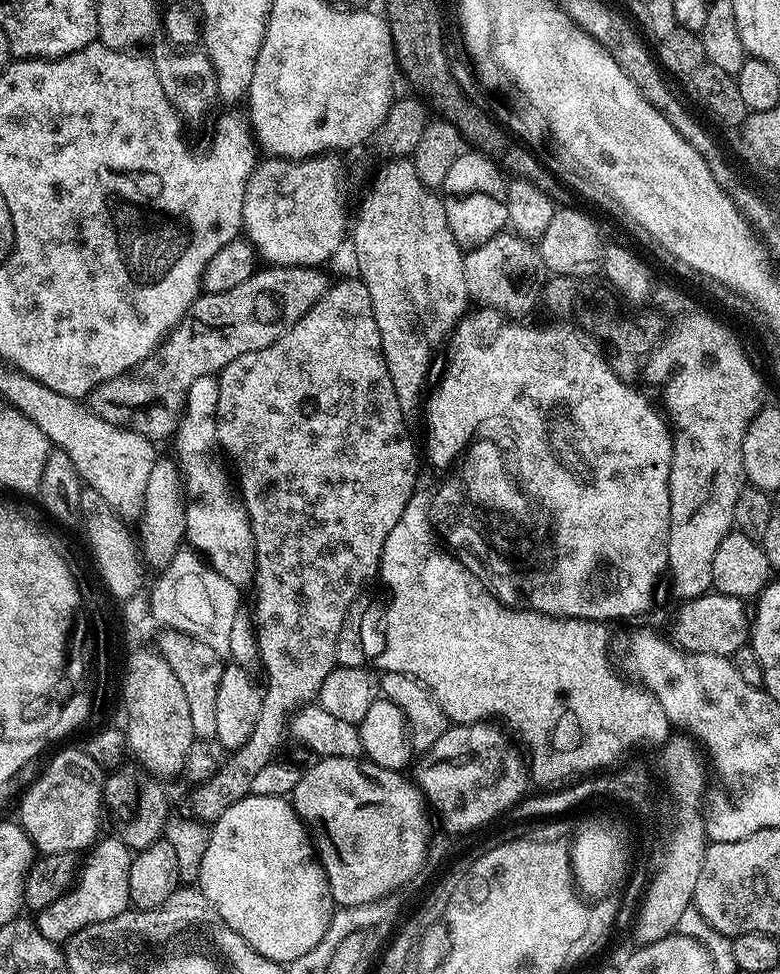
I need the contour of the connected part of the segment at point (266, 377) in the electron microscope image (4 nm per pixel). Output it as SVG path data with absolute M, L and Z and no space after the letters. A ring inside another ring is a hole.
M358 278L340 280L337 284L335 281L335 283L329 287L328 291L322 294L322 298L318 298L318 302L314 302L314 306L310 306L310 310L306 310L306 314L302 318L298 318L298 322L294 322L294 326L290 326L277 338L277 340L270 342L270 346L266 346L262 350L247 352L238 358L234 358L234 362L227 364L225 368L218 373L218 379L220 385L218 386L218 406L216 407L216 443L222 449L223 455L227 457L230 464L230 459L232 459L233 465L231 464L231 467L234 469L234 476L238 481L240 499L244 501L244 505L248 511L248 517L252 523L252 537L254 538L254 546L256 548L256 575L254 577L254 589L256 588L256 648L260 651L260 660L264 663L265 674L268 675L268 685L266 683L263 685L262 691L264 693L264 701L262 702L262 710L258 713L258 722L254 725L254 731L250 733L248 741L246 741L241 748L235 749L235 751L224 760L220 769L217 770L217 773L214 774L213 777L209 778L209 780L204 783L197 783L195 785L194 790L196 790L196 793L192 796L192 809L190 810L191 813L202 822L215 822L227 808L234 806L234 802L238 802L244 796L249 795L250 782L253 780L254 774L258 774L258 770L262 770L262 766L266 766L271 760L277 759L279 752L276 751L279 750L280 743L284 740L284 732L286 736L286 729L289 727L290 717L297 710L317 699L322 682L331 674L332 669L337 667L336 659L334 658L334 650L338 642L338 634L342 630L344 620L353 611L352 603L355 602L356 595L363 590L364 583L366 583L371 576L375 577L377 573L379 573L380 559L382 558L382 550L386 546L386 538L390 534L390 530L394 530L394 522L398 522L398 518L402 518L402 510L406 510L412 493L417 491L418 484L416 484L416 475L420 472L420 460L416 457L416 444L412 441L411 430L408 429L409 421L402 414L402 406L398 406L398 394L394 394L394 382L390 382L390 370L386 366L386 358L382 354L382 338L378 334L378 322L374 318L374 306L370 306L370 290L366 290L366 286Z

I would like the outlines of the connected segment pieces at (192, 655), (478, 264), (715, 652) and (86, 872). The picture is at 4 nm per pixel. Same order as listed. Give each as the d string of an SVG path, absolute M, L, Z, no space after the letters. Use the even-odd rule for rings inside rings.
M174 628L161 631L158 636L158 651L160 657L174 670L178 682L182 682L182 691L186 694L186 703L190 706L190 723L194 726L194 734L201 740L215 737L216 703L218 703L218 682L222 678L225 661L206 642L194 638L185 632Z
M508 230L490 238L490 242L482 242L482 246L467 249L464 252L464 273L466 274L466 290L468 291L469 301L473 305L481 304L484 308L493 308L496 312L505 312L506 315L512 316L508 318L524 318L520 316L526 315L531 310L532 299L534 301L537 299L538 292L537 290L521 291L522 276L519 272L524 268L524 260L535 261L537 256L537 249L531 243Z
M712 590L703 596L695 596L692 600L683 601L679 605L681 608L676 612L676 636L674 635L674 640L679 647L683 648L686 652L701 652L702 654L706 654L707 656L727 656L732 657L734 653L739 648L745 647L749 643L750 640L750 612L748 612L744 607L746 607L745 601L739 600L738 598L734 598L733 596L724 596L721 592Z
M119 835L106 836L97 839L83 857L76 883L67 894L35 913L34 923L42 938L50 938L50 942L60 946L78 934L78 930L86 930L86 926L94 926L98 922L110 922L110 918L118 918L118 914L129 911L130 866L134 852Z

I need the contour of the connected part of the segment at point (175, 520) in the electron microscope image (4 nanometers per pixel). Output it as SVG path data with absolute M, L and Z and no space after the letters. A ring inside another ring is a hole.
M158 458L154 462L154 466L150 470L150 482L146 482L146 498L144 499L144 514L142 517L142 525L144 529L141 530L140 536L138 532L138 548L142 553L142 560L149 564L155 570L162 570L174 558L174 554L185 543L186 537L184 531L186 530L186 510L184 509L184 486L180 470L175 459Z

